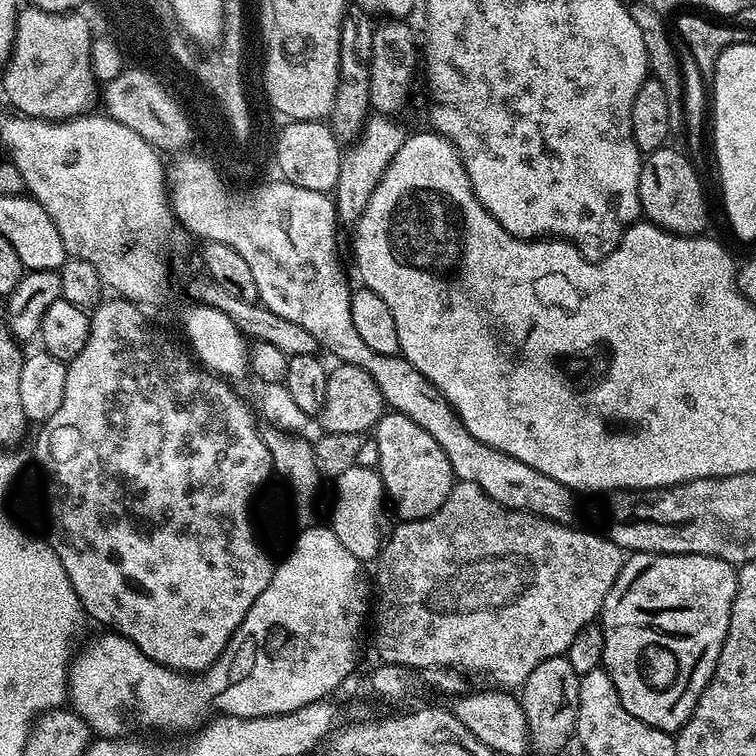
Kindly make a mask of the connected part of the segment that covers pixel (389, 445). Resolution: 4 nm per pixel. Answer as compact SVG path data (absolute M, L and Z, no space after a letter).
M385 411L374 429L378 442L380 477L384 483L387 499L396 503L396 512L401 521L421 520L433 516L446 502L452 492L454 477L450 458L434 442L434 438L418 422L406 418L401 412Z

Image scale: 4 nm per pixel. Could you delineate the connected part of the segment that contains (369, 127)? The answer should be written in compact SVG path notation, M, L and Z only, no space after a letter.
M388 114L369 115L359 135L343 149L338 182L334 189L336 219L341 225L355 225L362 210L366 210L366 202L370 202L370 194L374 194L374 186L378 186L382 174L386 174L386 166L390 166L394 154L398 154L402 146L406 129L392 119L396 118Z

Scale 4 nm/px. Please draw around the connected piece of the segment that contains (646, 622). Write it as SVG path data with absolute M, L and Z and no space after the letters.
M633 552L610 586L598 623L604 629L605 672L610 674L622 698L622 706L642 722L669 734L679 732L692 717L702 690L712 681L736 597L737 569L718 556Z

